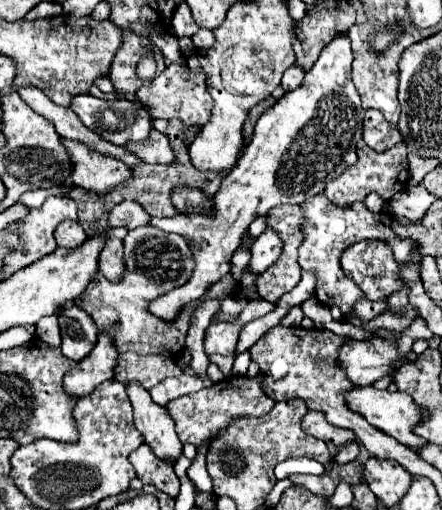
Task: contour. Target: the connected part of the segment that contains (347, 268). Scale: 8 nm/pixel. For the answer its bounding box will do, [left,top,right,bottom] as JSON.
[340,239,404,301]

